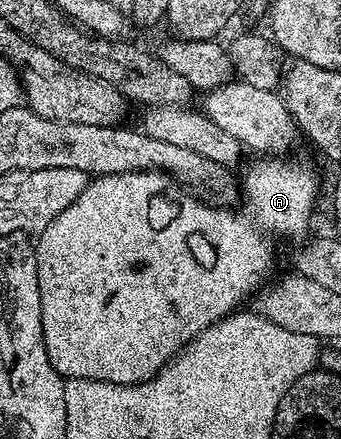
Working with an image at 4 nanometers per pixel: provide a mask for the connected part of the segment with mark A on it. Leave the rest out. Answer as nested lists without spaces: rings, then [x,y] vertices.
[[[258,157],[255,163],[246,171],[246,176],[240,179],[240,205],[243,206],[248,215],[239,209],[223,209],[221,207],[211,207],[208,203],[203,203],[201,199],[187,193],[179,184],[175,183],[169,175],[160,171],[133,171],[132,173],[120,173],[119,175],[100,175],[91,178],[87,182],[84,193],[80,193],[80,197],[76,197],[76,201],[72,201],[72,205],[68,205],[68,209],[64,209],[64,213],[60,213],[60,217],[53,219],[49,225],[42,231],[37,232],[36,242],[34,243],[34,256],[36,257],[36,277],[40,285],[40,325],[44,329],[44,349],[48,351],[48,361],[52,365],[52,369],[56,369],[56,373],[60,373],[63,379],[91,379],[92,381],[104,381],[105,383],[119,383],[125,387],[133,387],[135,383],[144,383],[150,379],[157,371],[161,371],[182,348],[187,347],[197,335],[204,329],[208,329],[212,324],[219,323],[227,315],[233,315],[239,310],[238,307],[242,302],[249,300],[267,282],[266,274],[274,267],[274,245],[266,236],[266,229],[280,231],[288,239],[298,239],[310,227],[310,218],[314,215],[314,202],[318,199],[318,175],[310,167],[293,167],[287,160],[282,157]]]

